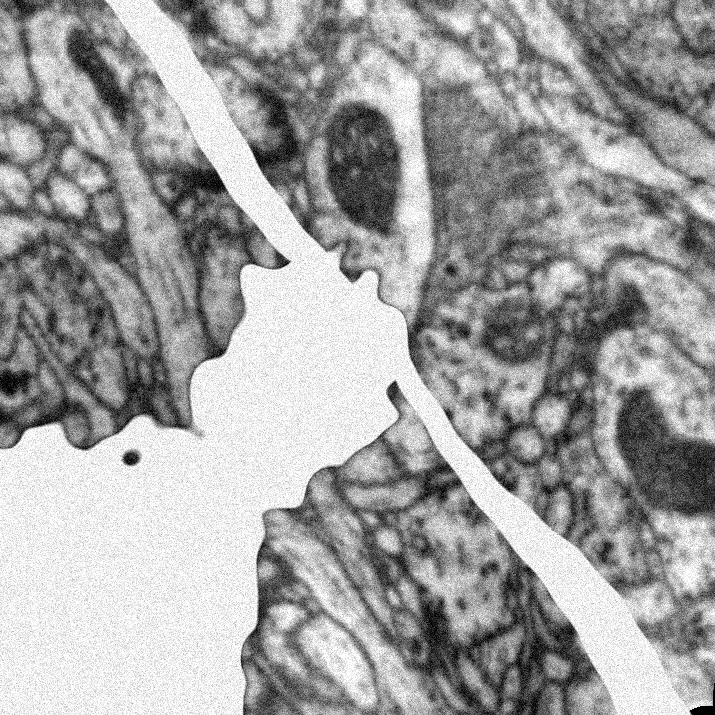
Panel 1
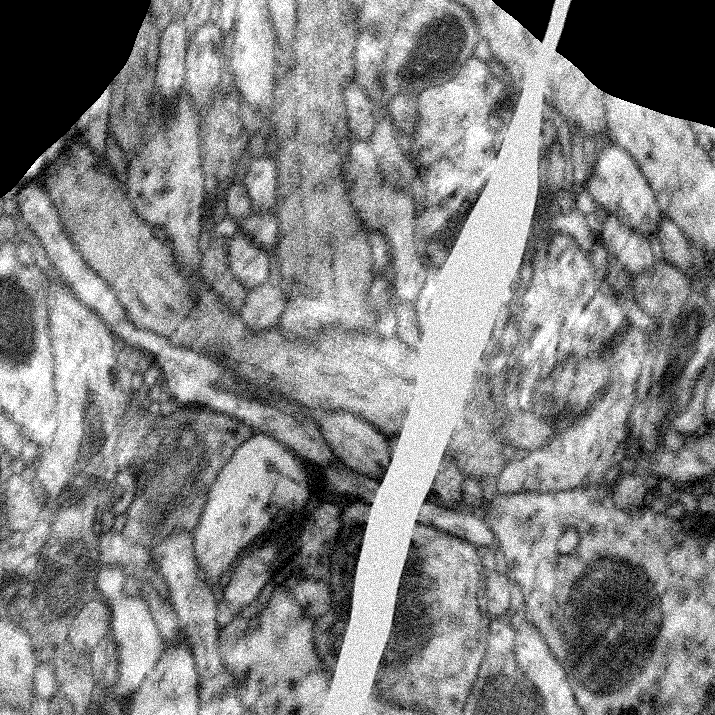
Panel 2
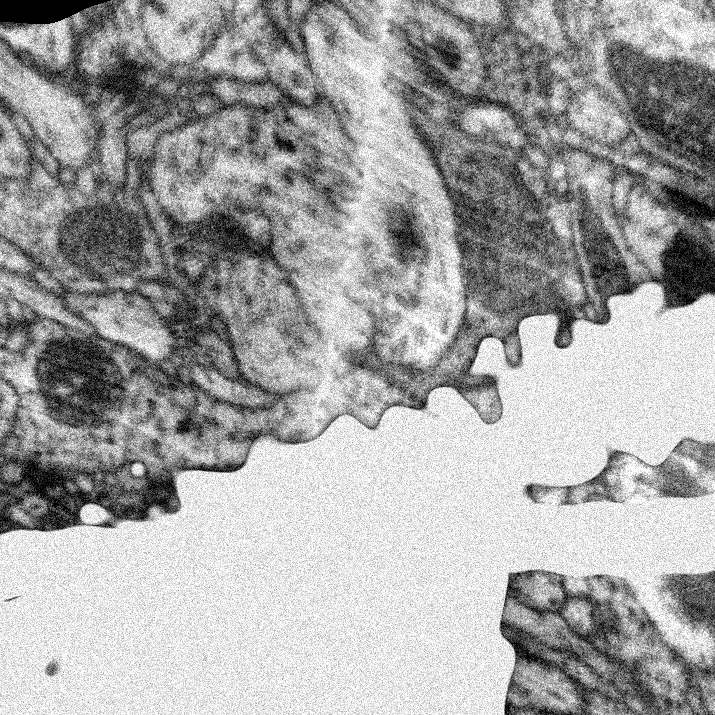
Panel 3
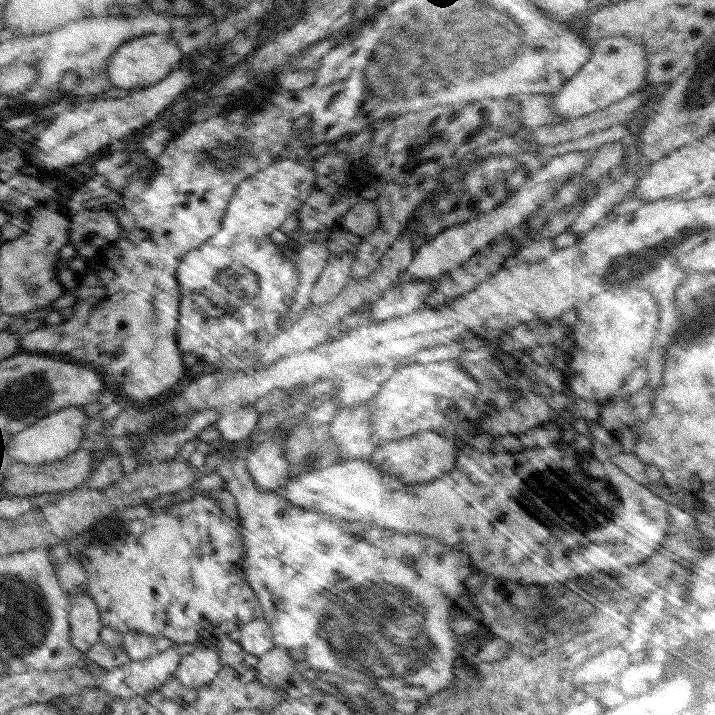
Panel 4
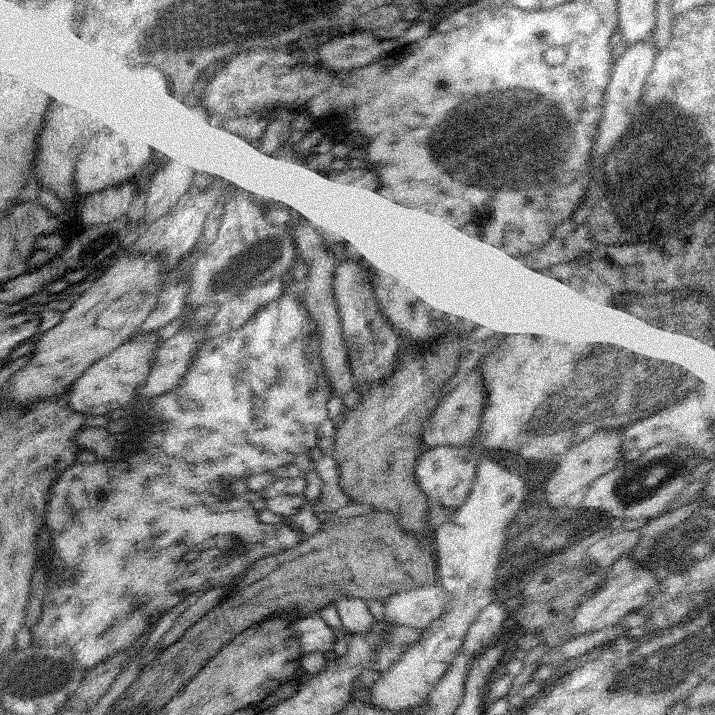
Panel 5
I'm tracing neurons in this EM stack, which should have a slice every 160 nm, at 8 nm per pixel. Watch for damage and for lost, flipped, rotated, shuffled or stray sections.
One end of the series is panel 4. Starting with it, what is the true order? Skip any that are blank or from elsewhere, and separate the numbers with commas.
4, 1, 3, 2, 5

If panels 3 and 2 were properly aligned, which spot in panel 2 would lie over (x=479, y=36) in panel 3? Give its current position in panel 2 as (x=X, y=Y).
(x=55, y=638)

